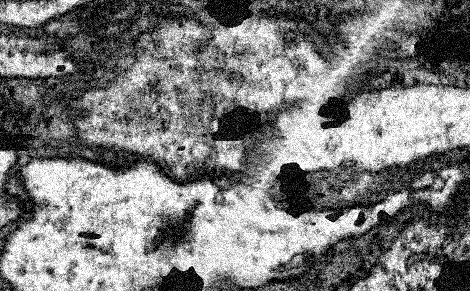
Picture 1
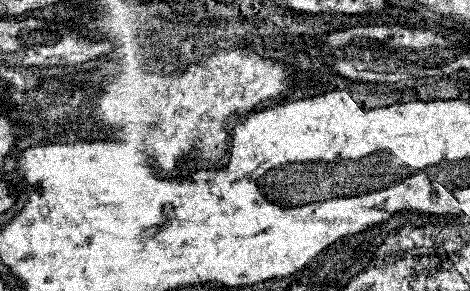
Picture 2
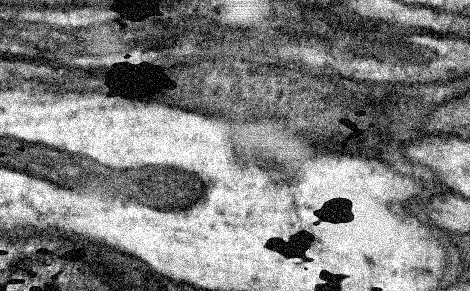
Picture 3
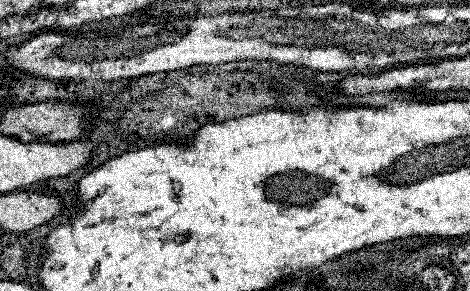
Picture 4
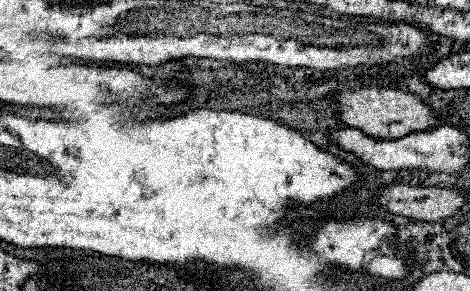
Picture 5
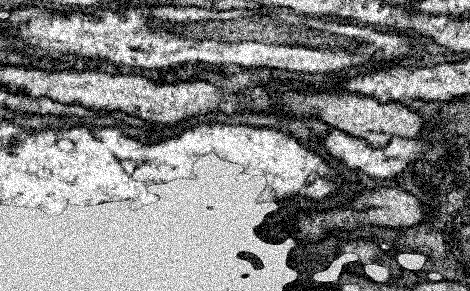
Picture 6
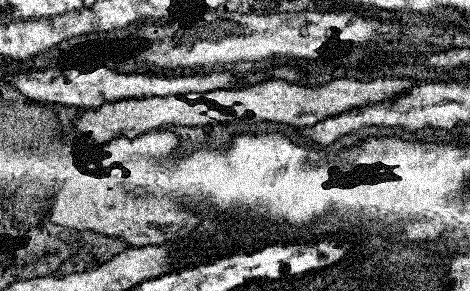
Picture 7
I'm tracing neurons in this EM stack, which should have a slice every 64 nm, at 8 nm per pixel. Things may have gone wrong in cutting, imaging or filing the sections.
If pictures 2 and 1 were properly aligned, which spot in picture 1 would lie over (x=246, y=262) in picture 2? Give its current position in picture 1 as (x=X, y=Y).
(x=253, y=271)

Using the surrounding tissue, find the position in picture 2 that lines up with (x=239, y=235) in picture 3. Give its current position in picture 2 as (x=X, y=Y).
(x=219, y=231)

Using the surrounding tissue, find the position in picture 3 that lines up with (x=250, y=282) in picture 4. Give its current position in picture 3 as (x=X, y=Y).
(x=219, y=282)

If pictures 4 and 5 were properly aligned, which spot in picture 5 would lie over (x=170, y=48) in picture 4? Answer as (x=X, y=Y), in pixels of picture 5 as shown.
(x=292, y=41)

